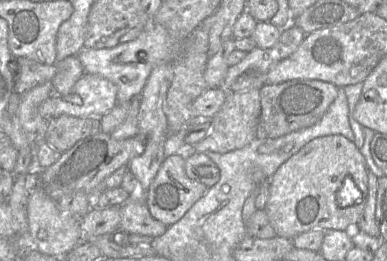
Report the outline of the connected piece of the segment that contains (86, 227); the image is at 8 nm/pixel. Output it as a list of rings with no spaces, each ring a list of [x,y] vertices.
[[[91,207],[80,223],[81,241],[89,241],[101,235],[109,235],[121,221],[120,207],[106,209]]]

